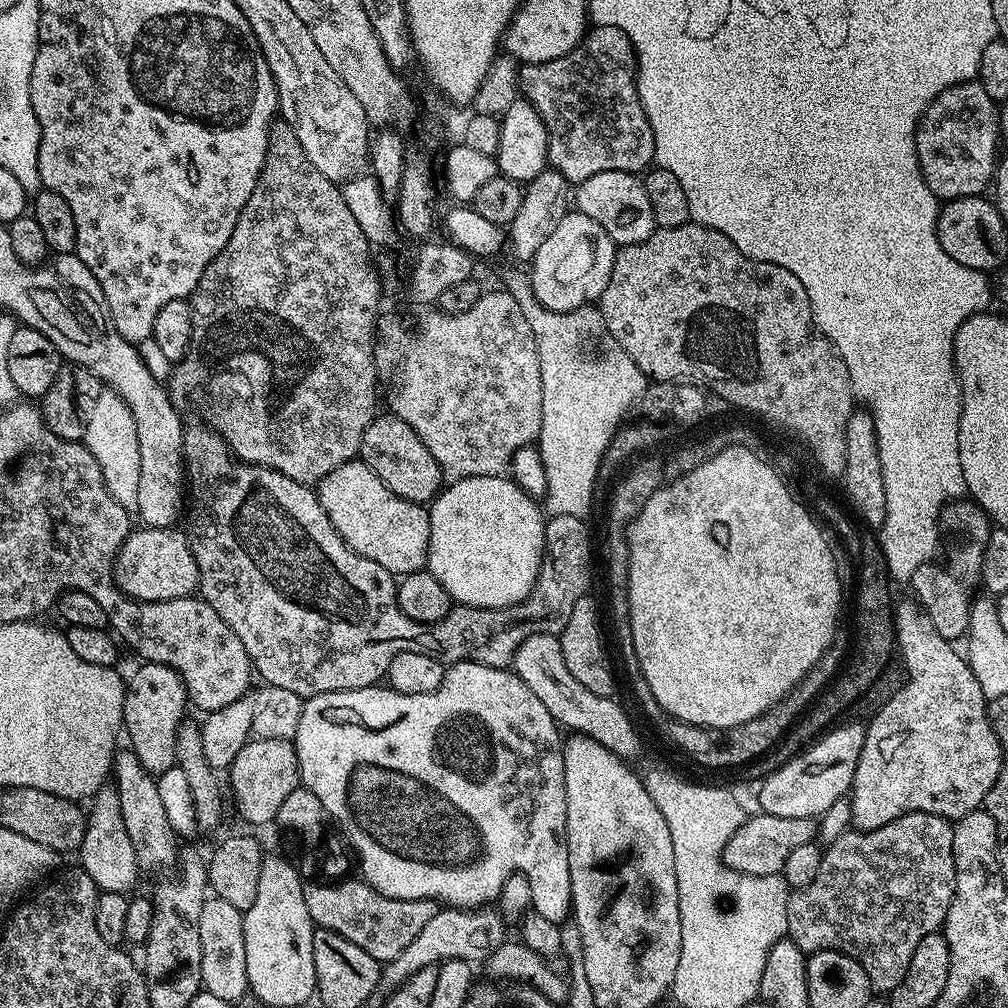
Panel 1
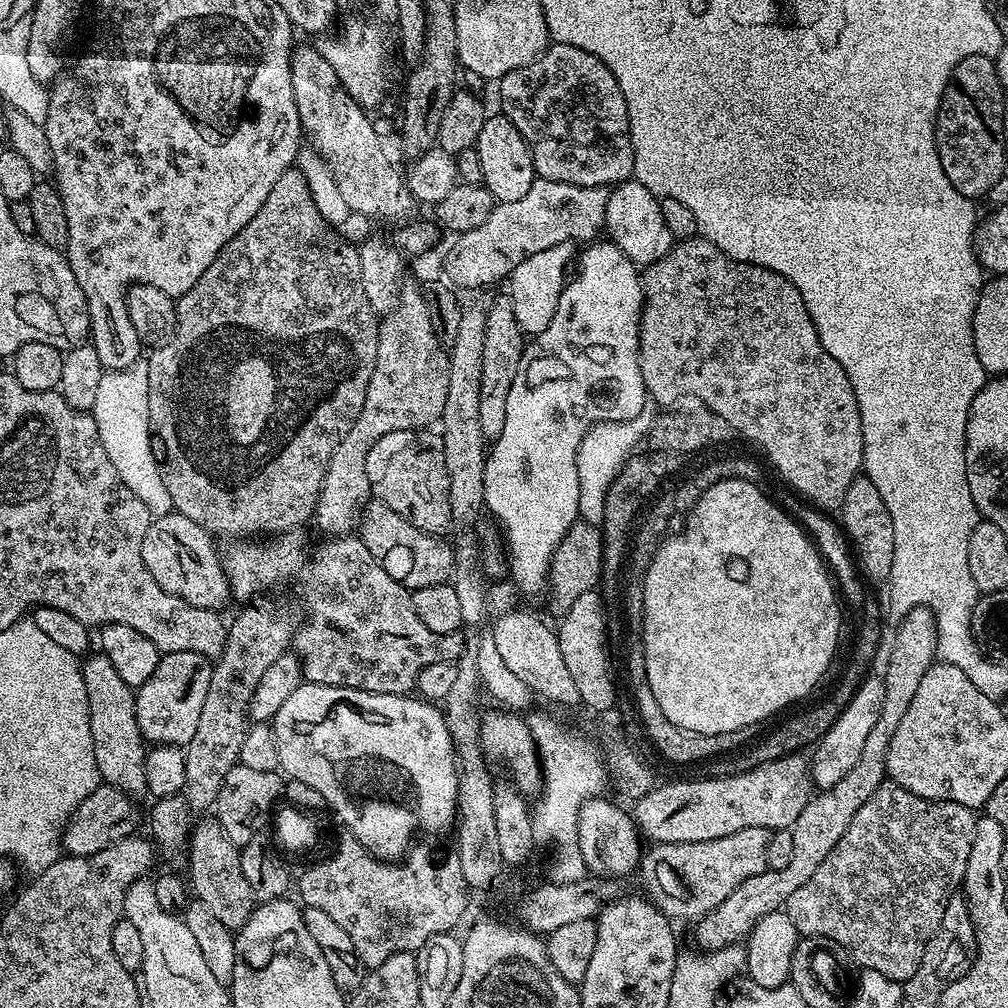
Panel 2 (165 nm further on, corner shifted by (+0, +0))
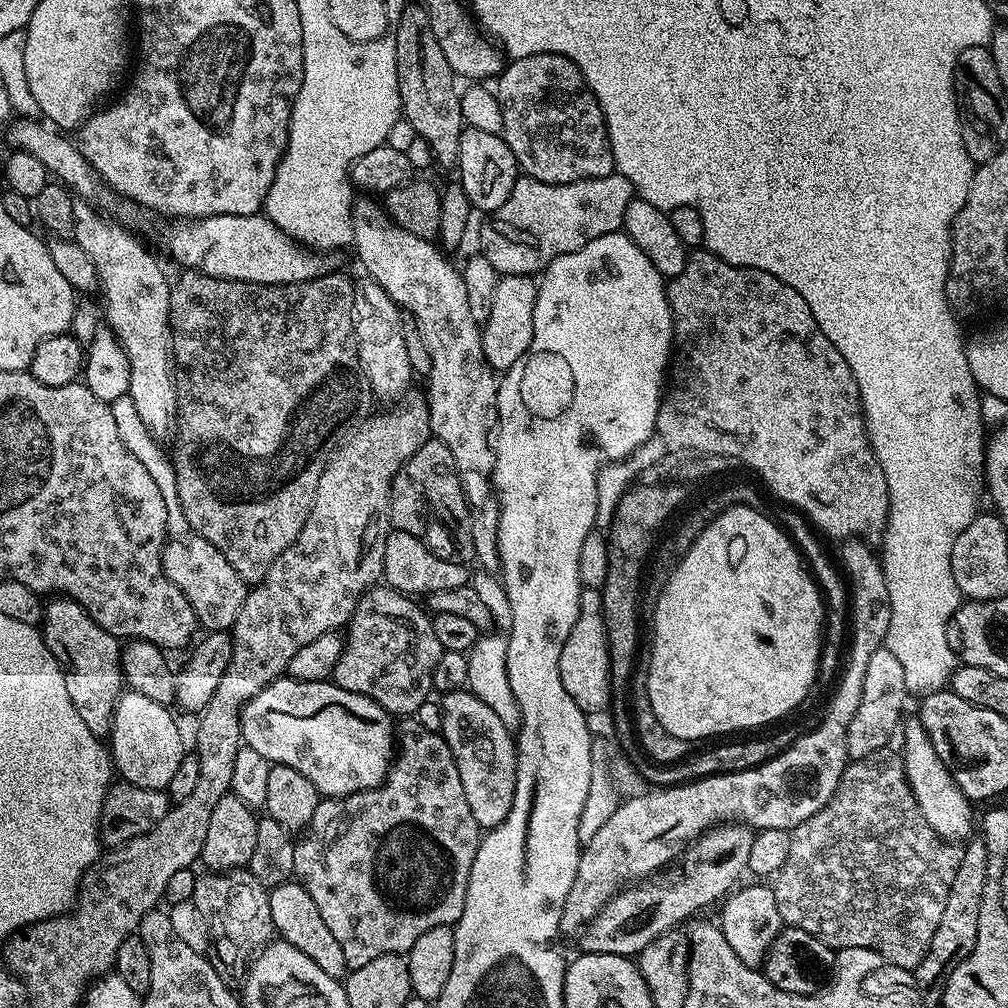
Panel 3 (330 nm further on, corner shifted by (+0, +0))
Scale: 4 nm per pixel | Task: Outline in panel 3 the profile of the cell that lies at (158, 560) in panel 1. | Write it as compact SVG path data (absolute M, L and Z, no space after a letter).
M185 534L172 538L164 545L162 566L166 578L186 594L186 602L194 606L199 627L208 632L227 632L238 618L238 610L242 610L242 602L246 602L250 588L246 581L226 562L222 550L201 536Z

